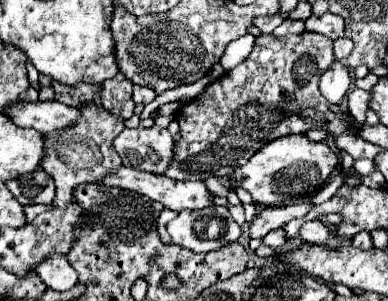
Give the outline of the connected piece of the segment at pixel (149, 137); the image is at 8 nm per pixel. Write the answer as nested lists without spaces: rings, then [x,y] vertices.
[[[161,126],[125,128],[115,136],[113,148],[121,156],[123,166],[131,166],[137,170],[153,172],[153,174],[165,174],[165,170],[169,168],[169,162],[173,160],[173,136],[169,134],[167,128],[161,128]]]

